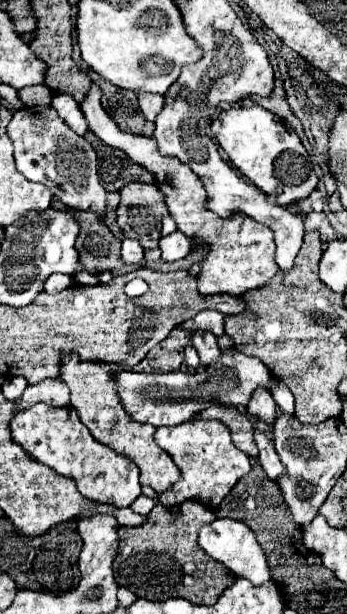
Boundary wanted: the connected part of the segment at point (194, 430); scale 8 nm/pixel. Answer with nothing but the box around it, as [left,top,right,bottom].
[130,421,250,515]

